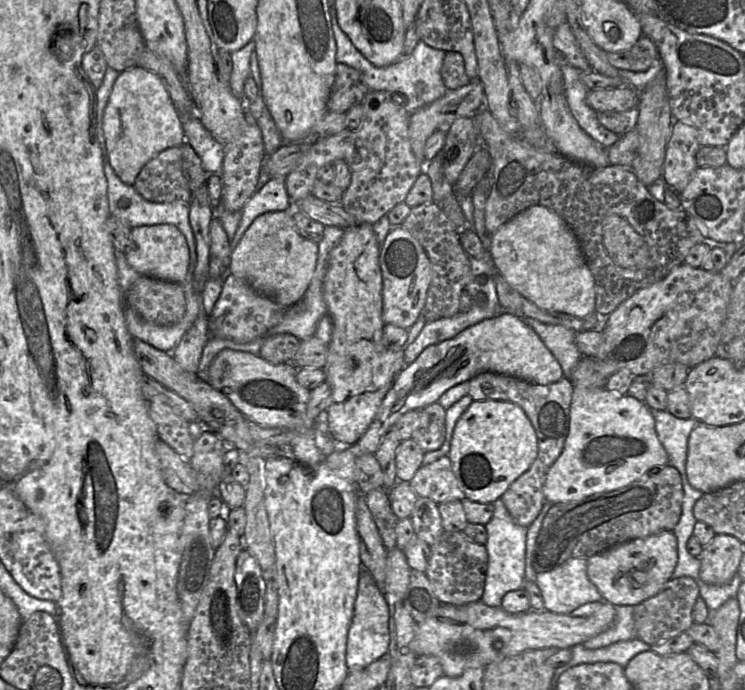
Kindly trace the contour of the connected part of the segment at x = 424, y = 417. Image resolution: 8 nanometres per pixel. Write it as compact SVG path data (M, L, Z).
M433 403L419 410L412 439L425 452L439 449L446 437L446 409Z

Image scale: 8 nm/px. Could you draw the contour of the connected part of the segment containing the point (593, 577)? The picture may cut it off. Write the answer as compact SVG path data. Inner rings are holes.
M673 531L615 545L587 559L587 575L607 603L635 606L656 595L673 575L678 561L678 542Z

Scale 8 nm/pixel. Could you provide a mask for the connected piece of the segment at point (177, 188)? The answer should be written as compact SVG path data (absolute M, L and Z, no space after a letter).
M181 147L167 148L149 160L133 184L147 201L190 203L191 190L182 173Z

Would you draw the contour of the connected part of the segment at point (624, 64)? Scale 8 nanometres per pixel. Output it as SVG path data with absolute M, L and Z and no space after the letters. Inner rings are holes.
M642 35L630 50L606 53L606 57L608 62L618 69L642 72L646 71L655 59L660 58L660 54L655 43Z

